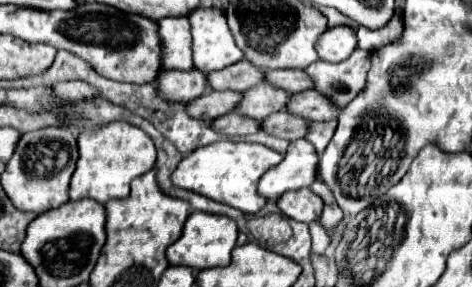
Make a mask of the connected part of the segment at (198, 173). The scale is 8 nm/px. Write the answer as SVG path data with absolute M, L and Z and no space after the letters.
M215 142L209 146L201 146L189 156L183 158L183 162L173 172L171 180L173 184L193 190L201 196L207 196L215 202L233 206L245 214L257 214L265 206L265 198L259 196L257 184L259 178L279 164L283 160L283 154L263 146L263 144L249 144L249 142Z

